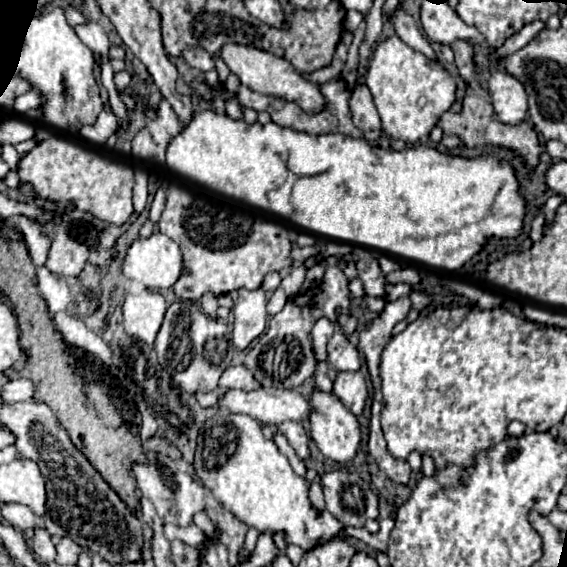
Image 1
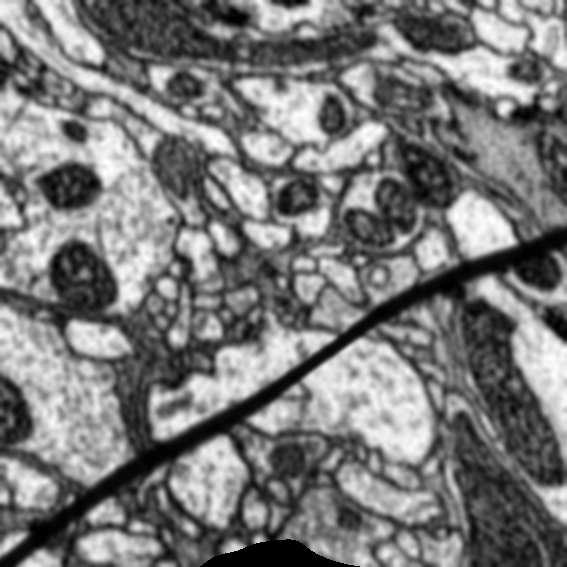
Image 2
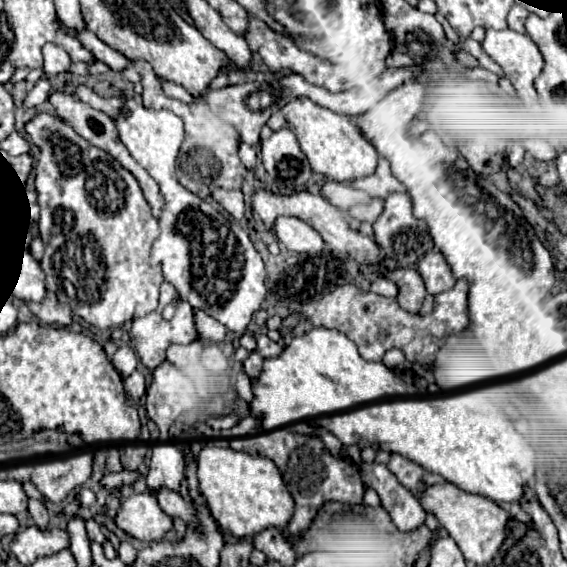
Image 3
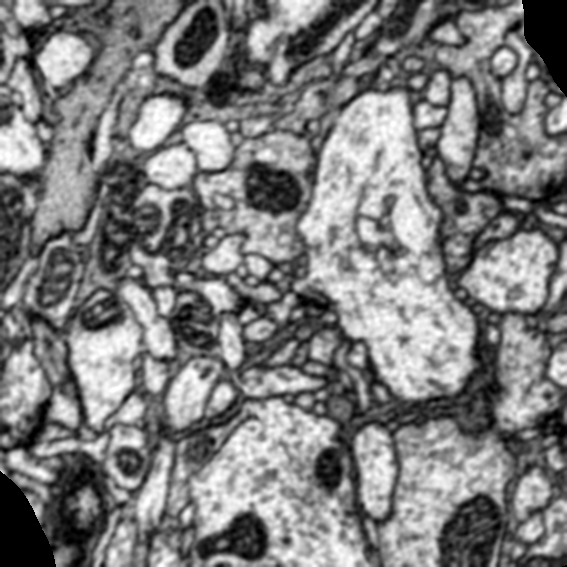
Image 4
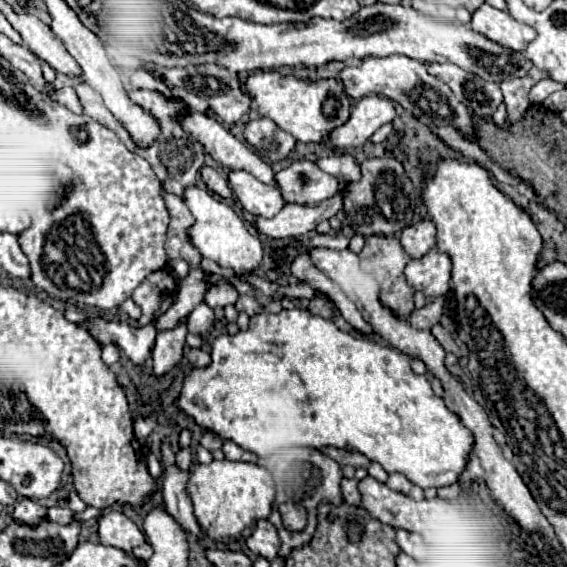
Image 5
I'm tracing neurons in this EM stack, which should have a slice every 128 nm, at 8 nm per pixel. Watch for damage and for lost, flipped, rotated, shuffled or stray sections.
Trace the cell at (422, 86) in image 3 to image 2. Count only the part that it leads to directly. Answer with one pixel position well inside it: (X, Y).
(348, 154)

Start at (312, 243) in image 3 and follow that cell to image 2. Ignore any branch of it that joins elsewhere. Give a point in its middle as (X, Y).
(249, 193)

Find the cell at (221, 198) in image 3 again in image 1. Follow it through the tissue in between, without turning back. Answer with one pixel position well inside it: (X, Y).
(351, 388)

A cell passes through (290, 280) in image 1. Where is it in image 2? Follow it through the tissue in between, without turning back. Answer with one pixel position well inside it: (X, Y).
(364, 393)

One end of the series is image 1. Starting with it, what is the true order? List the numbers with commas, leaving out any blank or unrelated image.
1, 4, 2, 5, 3

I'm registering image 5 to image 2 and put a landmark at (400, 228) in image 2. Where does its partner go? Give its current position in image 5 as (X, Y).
(389, 207)

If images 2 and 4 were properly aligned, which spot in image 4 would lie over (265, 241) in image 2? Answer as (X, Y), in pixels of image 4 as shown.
(231, 315)

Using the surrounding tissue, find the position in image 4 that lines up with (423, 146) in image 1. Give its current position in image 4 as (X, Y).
(482, 317)

